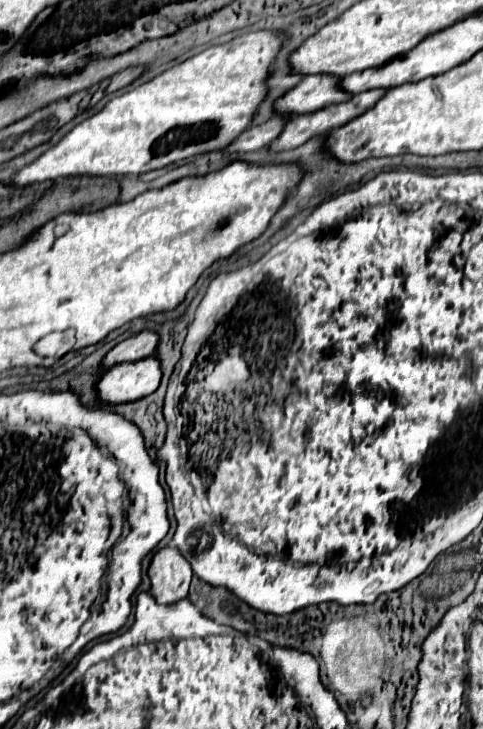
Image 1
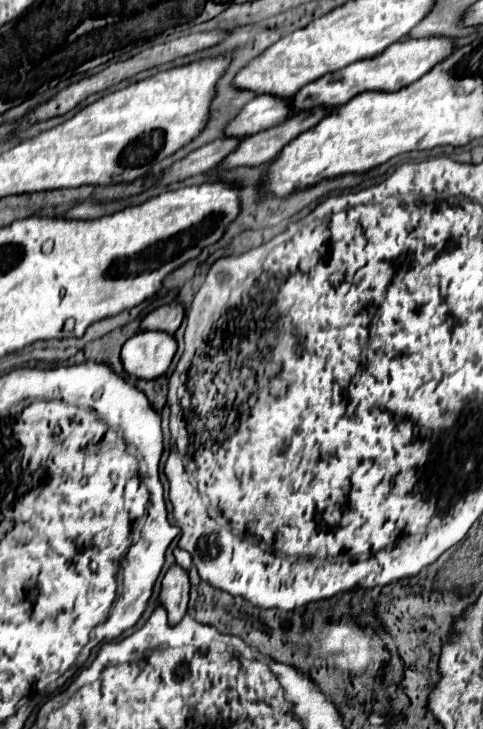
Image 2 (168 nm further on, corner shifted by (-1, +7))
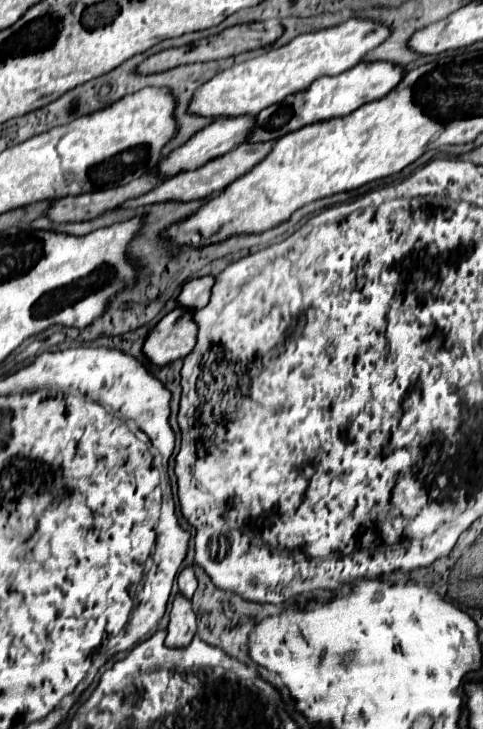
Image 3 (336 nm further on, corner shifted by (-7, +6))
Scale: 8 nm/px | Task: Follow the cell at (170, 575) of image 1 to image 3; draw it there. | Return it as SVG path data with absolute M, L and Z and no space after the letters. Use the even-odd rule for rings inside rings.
M178 593L172 601L170 609L170 623L168 623L168 637L166 643L170 647L186 647L196 633L196 613L188 597Z

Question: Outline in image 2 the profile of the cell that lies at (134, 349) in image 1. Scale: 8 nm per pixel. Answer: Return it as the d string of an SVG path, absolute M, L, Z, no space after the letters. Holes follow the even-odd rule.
M174 300L170 304L164 304L156 310L152 310L144 320L142 320L142 326L140 328L150 328L150 330L164 330L164 332L170 332L174 334L180 324L182 324L182 318L184 318L184 306Z

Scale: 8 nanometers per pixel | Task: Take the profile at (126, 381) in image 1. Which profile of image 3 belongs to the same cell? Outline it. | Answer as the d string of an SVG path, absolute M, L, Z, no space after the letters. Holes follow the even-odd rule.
M176 307L162 317L154 329L146 335L144 355L156 367L170 365L176 359L184 359L196 345L196 323L188 309Z

